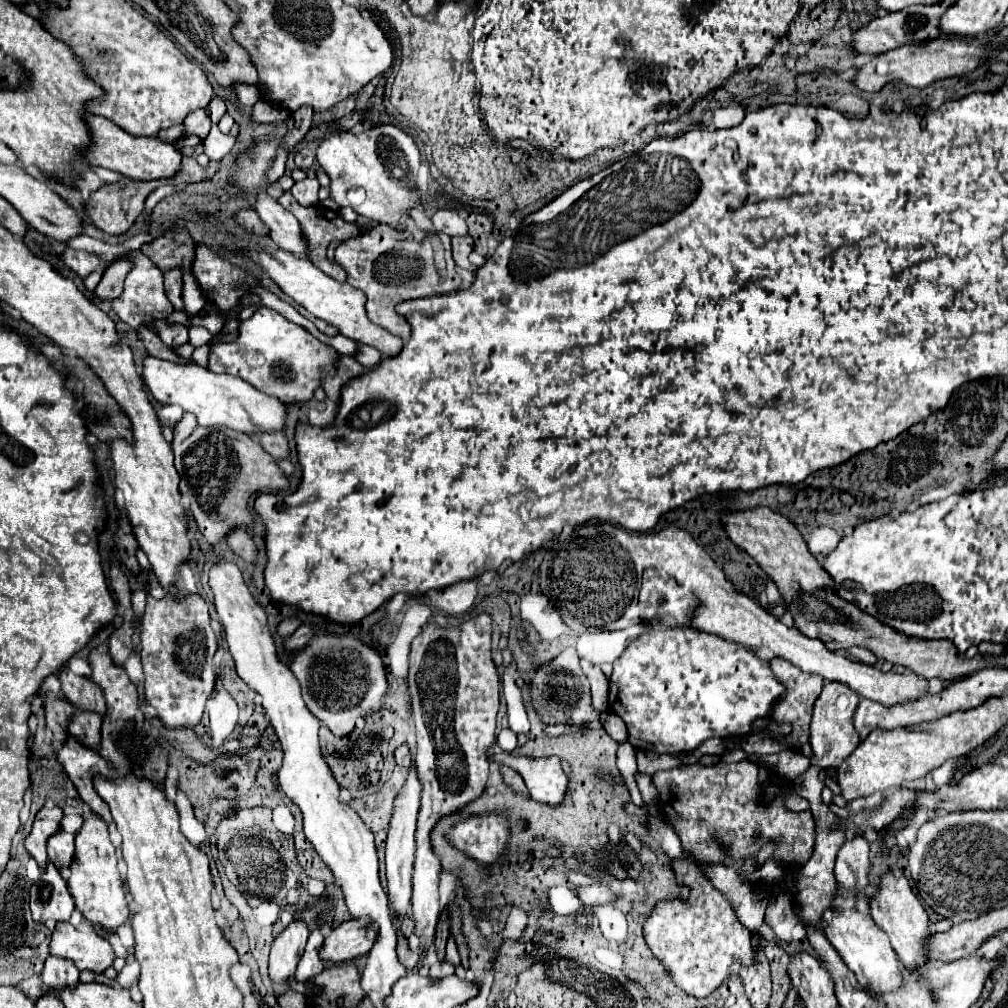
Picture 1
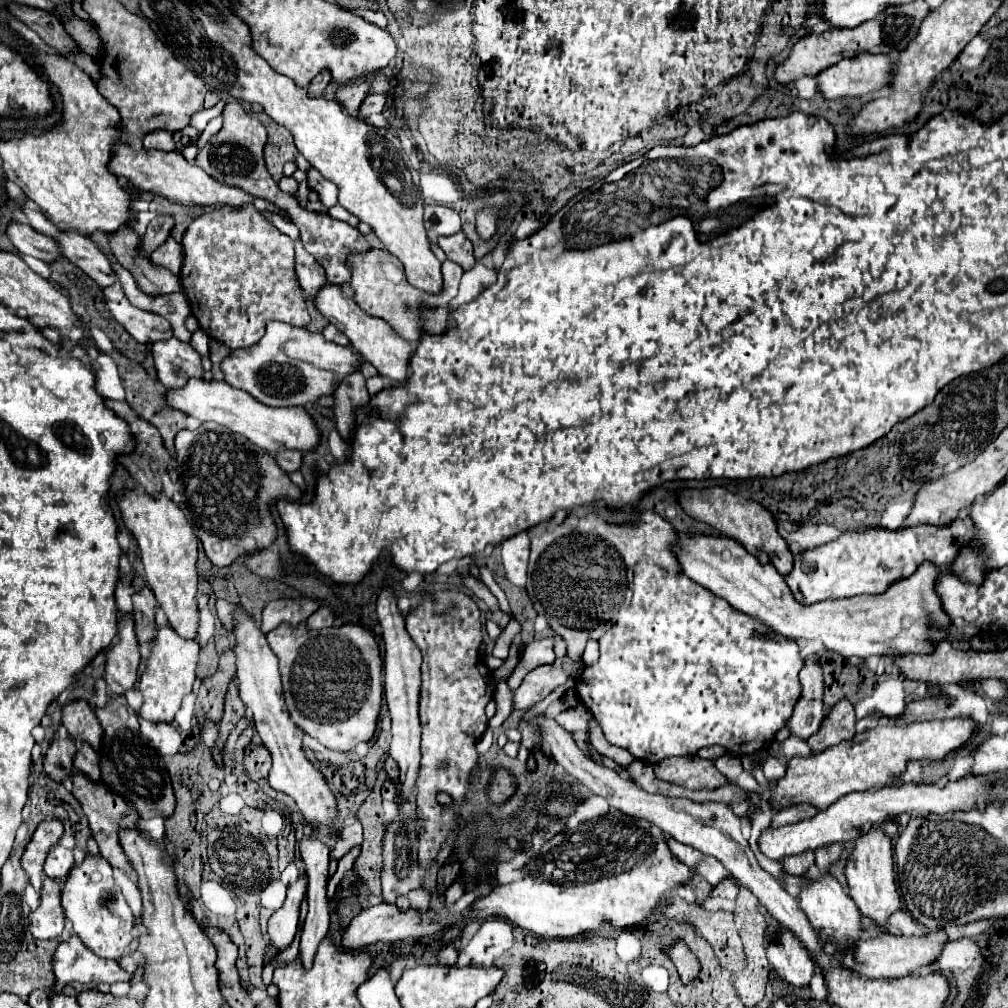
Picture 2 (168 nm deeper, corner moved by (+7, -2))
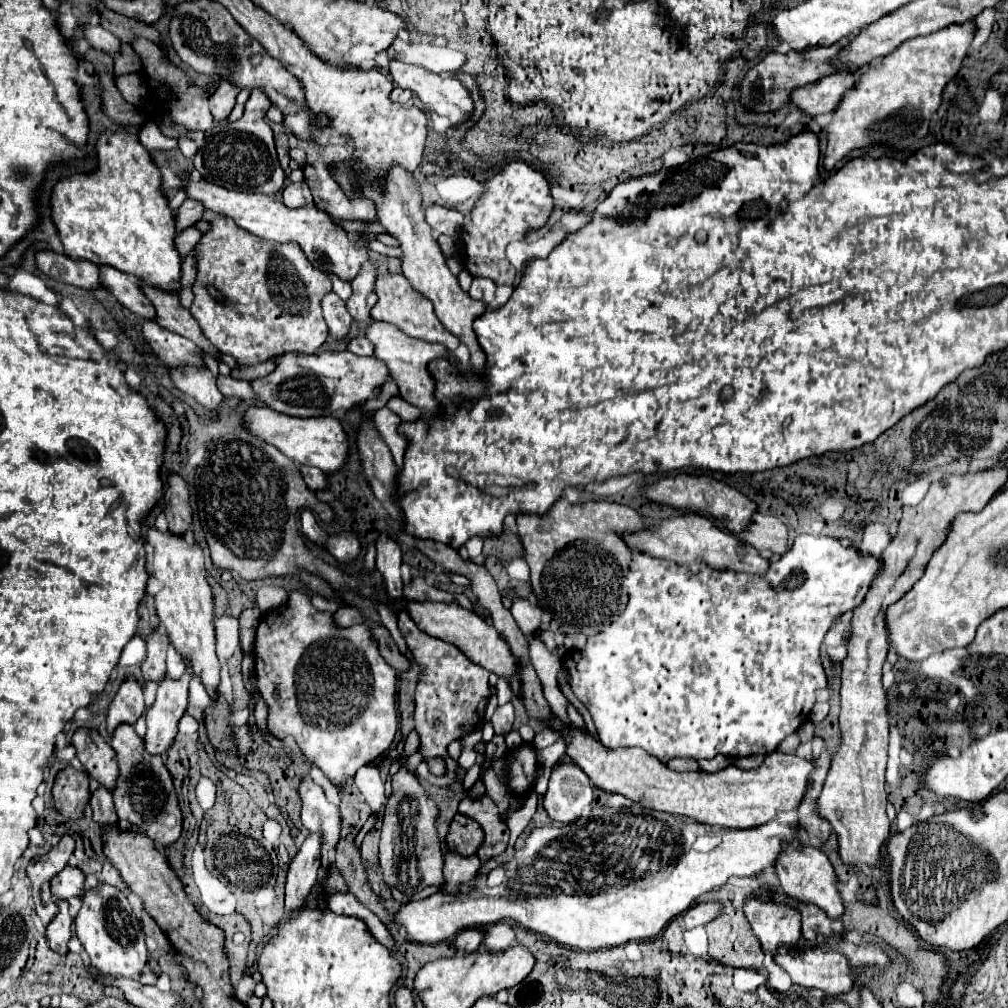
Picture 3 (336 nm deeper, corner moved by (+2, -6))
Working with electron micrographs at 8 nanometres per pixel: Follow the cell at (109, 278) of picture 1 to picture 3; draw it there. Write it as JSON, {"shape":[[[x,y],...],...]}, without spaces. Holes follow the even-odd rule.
{"shape":[[[185,199],[183,205],[175,211],[175,225],[177,225],[177,231],[183,231],[191,225],[195,225],[199,219],[201,219],[201,213],[205,209],[201,207],[201,203],[197,203],[195,199]]]}

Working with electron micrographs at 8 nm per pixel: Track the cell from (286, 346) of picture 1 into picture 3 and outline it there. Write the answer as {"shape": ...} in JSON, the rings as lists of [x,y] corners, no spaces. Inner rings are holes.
{"shape":[[[351,351],[323,353],[281,353],[273,355],[275,369],[267,377],[253,379],[257,399],[277,413],[293,417],[323,417],[337,409],[351,409],[373,395],[389,377],[387,367],[377,357],[359,357]]]}

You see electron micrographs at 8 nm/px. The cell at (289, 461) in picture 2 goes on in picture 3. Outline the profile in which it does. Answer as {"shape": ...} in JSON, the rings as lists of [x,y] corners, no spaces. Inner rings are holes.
{"shape":[[[301,465],[299,471],[301,471],[301,475],[303,475],[303,479],[305,479],[305,483],[307,483],[307,487],[309,487],[311,491],[317,491],[317,489],[325,489],[325,487],[327,487],[327,483],[325,483],[325,473],[323,473],[321,469]]]}

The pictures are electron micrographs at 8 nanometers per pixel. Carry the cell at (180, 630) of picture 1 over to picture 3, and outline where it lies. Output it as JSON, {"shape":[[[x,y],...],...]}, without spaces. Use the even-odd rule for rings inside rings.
{"shape":[[[189,669],[179,679],[171,679],[169,675],[165,675],[159,681],[157,699],[145,715],[147,719],[145,747],[149,753],[165,753],[171,747],[177,735],[177,723],[187,709],[189,683],[191,683]]]}

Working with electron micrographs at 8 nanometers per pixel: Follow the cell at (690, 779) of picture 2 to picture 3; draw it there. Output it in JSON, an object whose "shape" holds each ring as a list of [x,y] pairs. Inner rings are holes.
{"shape":[[[671,759],[667,763],[667,767],[673,771],[701,771],[701,767],[695,759]]]}

